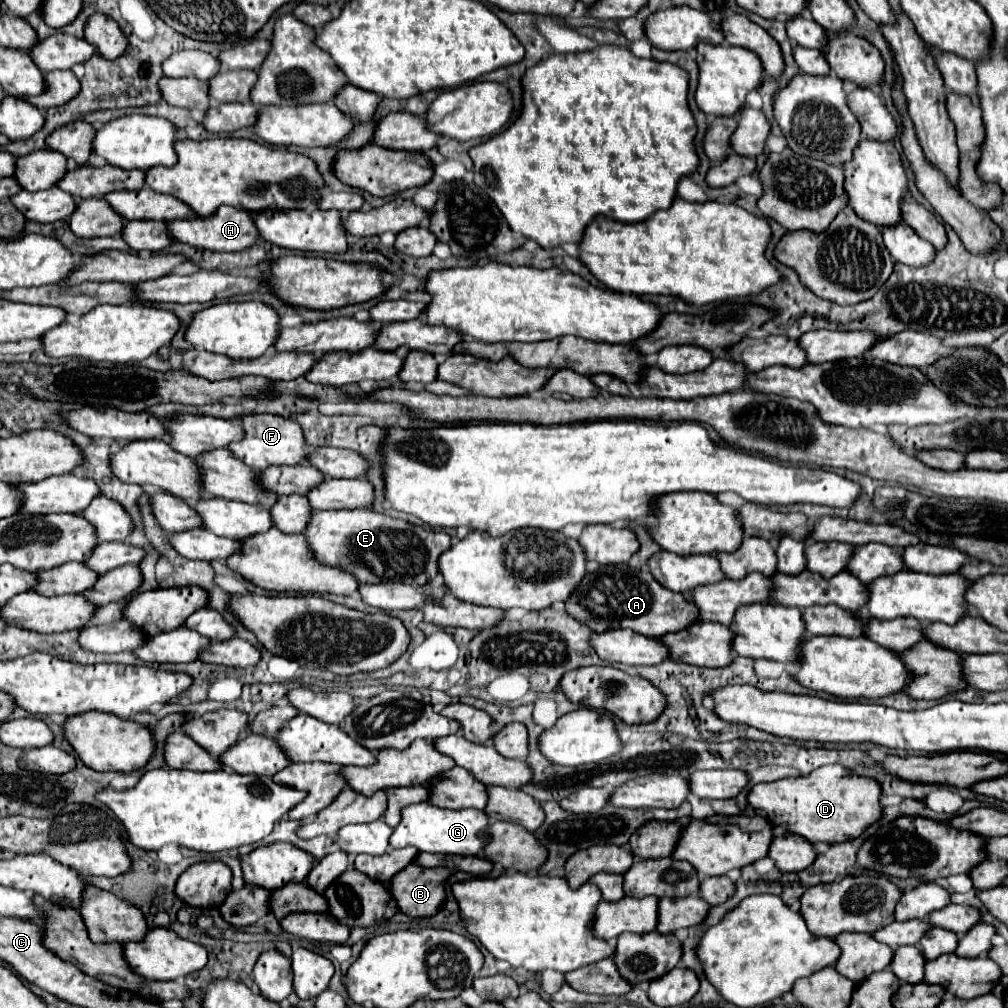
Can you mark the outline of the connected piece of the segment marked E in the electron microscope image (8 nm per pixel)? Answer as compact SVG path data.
M312 511L308 529L304 531L316 559L352 571L360 583L408 583L426 585L434 579L438 569L438 559L446 553L452 543L450 535L444 531L428 531L416 527L404 519L392 519L374 511Z

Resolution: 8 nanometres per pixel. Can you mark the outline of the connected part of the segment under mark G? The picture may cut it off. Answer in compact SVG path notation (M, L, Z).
M426 801L414 803L402 809L400 823L390 837L390 849L416 847L420 853L444 853L444 855L482 855L484 841L478 839L480 831L488 831L488 817L480 809L440 809Z

